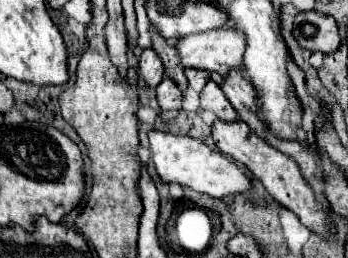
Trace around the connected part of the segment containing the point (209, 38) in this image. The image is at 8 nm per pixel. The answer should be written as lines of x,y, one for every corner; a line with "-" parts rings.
219,28
219,30
205,30
205,32
197,32
187,36
185,40
179,40
177,44
179,54
181,54
181,62
183,66
195,66
195,68
187,68
187,80
189,86
195,88
197,92
201,92
201,88
209,82
209,70
211,72
219,72
221,76
227,76
229,70
237,68
243,70
243,52
245,52
245,34
239,30
231,30
231,28

